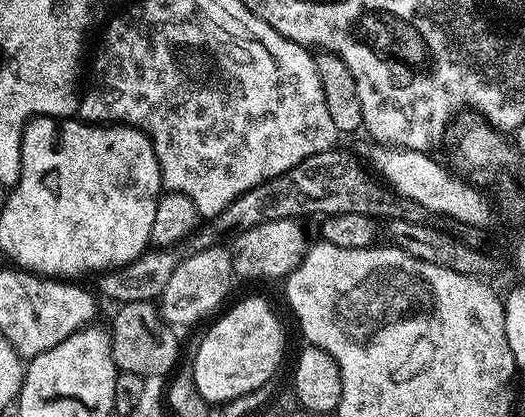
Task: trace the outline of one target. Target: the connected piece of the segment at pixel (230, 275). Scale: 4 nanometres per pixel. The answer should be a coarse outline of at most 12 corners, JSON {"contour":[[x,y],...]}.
{"contour":[[227,246],[178,262],[159,298],[174,329],[219,306],[234,280]]}

